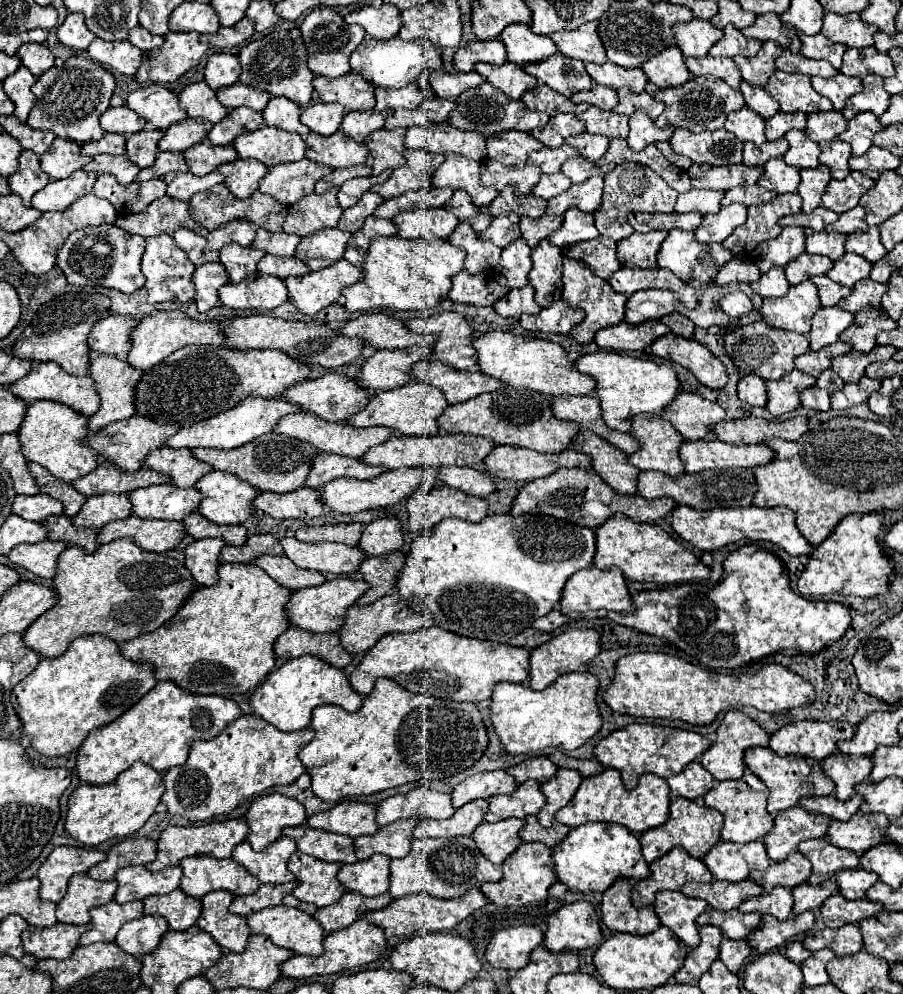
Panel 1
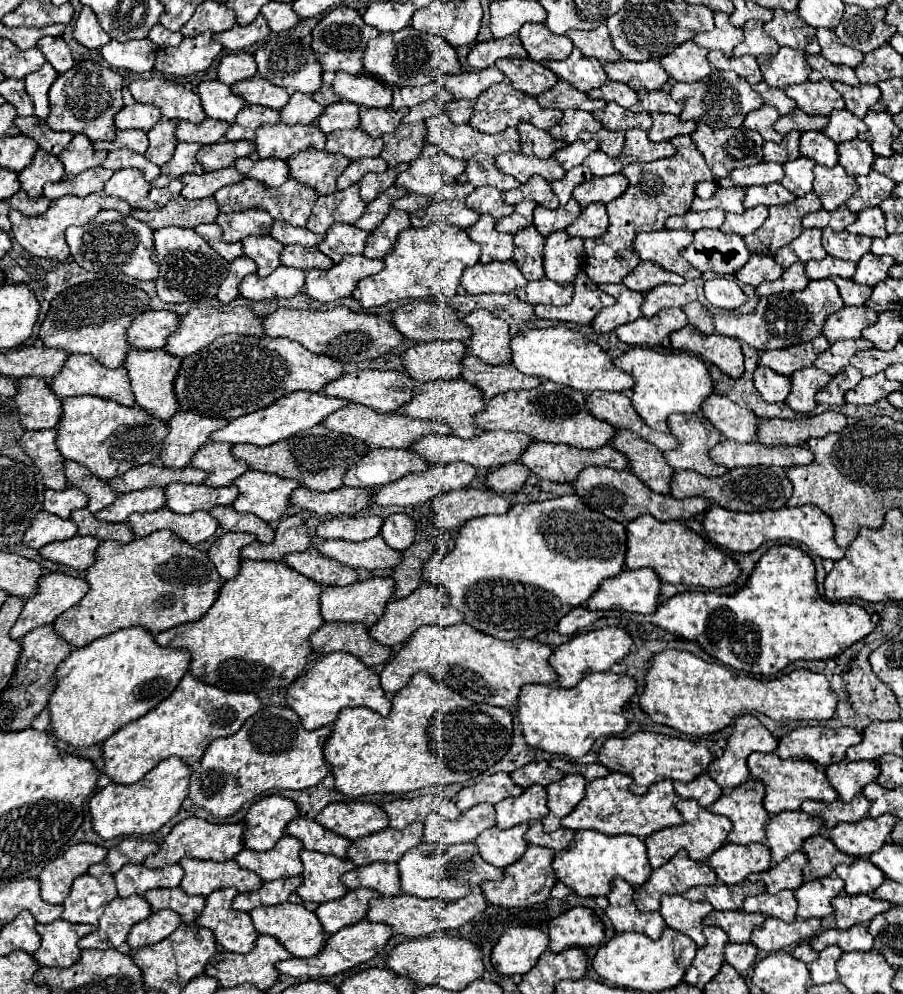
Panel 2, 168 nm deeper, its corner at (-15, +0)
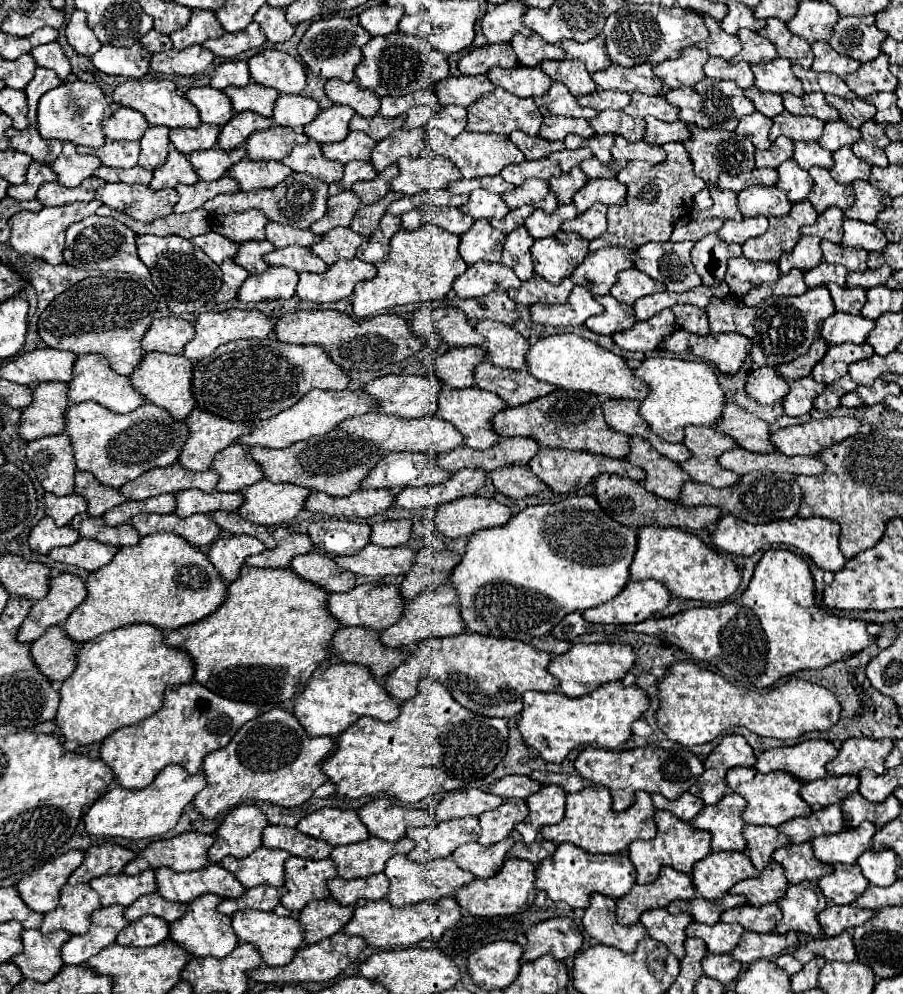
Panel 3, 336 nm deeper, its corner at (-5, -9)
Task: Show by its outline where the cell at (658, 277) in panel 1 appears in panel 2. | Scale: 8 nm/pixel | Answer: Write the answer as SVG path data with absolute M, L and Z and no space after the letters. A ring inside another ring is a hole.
M641 260L637 264L637 268L633 268L627 278L623 278L623 284L629 288L629 290L635 290L635 292L649 292L653 286L659 286L659 284L685 284L685 280L675 274L675 272L669 272L669 270L663 270L661 266L657 266L655 262L649 262L649 260Z

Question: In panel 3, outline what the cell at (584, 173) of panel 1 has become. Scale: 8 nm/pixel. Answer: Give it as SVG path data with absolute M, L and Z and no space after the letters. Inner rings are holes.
M595 157L583 161L579 167L587 175L587 179L603 179L603 177L615 177L621 169L625 169L627 161L613 161L613 163L599 163Z

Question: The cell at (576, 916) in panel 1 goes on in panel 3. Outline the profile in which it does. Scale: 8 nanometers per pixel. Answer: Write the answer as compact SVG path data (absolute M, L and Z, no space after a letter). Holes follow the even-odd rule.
M553 917L533 925L527 931L527 939L529 943L523 953L525 961L533 961L543 955L553 955L561 961L575 955L583 945L583 935L569 917Z

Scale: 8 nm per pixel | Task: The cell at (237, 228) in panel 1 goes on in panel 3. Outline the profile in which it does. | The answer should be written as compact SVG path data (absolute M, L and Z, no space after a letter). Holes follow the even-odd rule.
M243 211L243 213L229 213L213 223L213 231L227 237L229 241L245 243L245 241L261 241L265 239L265 225L267 217L261 211Z

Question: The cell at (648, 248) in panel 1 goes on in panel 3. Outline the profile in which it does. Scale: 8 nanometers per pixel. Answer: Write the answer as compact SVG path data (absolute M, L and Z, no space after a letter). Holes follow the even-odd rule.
M693 241L645 243L637 249L635 267L665 283L669 291L691 291L701 285L689 257L693 245Z

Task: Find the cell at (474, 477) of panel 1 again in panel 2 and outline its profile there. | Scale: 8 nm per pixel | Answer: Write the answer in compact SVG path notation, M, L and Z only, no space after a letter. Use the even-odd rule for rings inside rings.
M511 462L511 464L505 464L505 466L499 466L497 470L489 472L485 484L489 488L493 488L495 492L517 492L521 490L521 486L527 482L529 478L529 470L523 468L523 464L519 462Z

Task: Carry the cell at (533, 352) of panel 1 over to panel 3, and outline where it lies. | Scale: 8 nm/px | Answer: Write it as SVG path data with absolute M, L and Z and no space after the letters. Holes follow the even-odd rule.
M573 333L547 335L537 339L529 347L525 355L525 363L527 363L527 371L535 379L551 383L557 389L583 391L593 395L607 395L611 399L631 399L631 401L641 401L641 397L649 393L649 387L645 387L643 381L637 381L637 377L633 377L623 357L605 351L597 343L591 343L589 339L577 337Z

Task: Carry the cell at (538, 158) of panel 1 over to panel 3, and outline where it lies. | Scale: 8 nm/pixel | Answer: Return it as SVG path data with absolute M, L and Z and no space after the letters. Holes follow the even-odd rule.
M565 149L565 151L559 151L559 153L551 153L549 155L549 159L553 159L553 161L557 161L559 165L561 165L561 171L563 173L569 173L573 167L577 167L581 161L585 161L585 159L591 159L593 157L593 153L591 153L591 149L575 149L575 151L569 151L569 149Z

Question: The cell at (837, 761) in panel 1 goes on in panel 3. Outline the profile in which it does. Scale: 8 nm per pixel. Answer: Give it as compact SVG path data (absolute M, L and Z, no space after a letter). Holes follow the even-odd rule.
M827 775L823 779L805 783L801 789L801 797L813 809L819 809L819 807L827 807L833 803L841 803L845 797L849 797L855 791L859 791L857 775L841 775L841 777Z

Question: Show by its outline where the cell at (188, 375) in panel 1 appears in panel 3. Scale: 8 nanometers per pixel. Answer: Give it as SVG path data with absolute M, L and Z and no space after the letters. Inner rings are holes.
M273 337L267 339L239 339L221 345L213 355L193 365L193 397L195 407L229 421L257 421L269 419L279 411L295 405L311 389L339 391L347 389L349 377L329 361L329 355L317 345L285 345Z

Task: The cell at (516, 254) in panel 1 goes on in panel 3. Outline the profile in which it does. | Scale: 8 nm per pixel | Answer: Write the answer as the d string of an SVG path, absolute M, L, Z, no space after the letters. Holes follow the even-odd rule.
M521 227L521 229L515 229L513 233L507 235L507 241L503 247L501 263L511 267L521 281L529 281L529 277L535 275L533 261L531 261L533 243L535 243L535 239L527 233L525 227Z

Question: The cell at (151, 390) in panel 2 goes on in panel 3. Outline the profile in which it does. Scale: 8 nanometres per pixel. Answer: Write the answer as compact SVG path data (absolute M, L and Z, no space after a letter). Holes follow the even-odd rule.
M145 353L139 361L137 369L129 375L133 389L149 403L169 411L169 415L179 421L187 417L193 409L193 395L189 389L189 377L191 377L193 363L181 355L167 355L167 353Z

